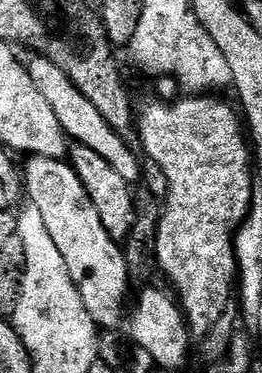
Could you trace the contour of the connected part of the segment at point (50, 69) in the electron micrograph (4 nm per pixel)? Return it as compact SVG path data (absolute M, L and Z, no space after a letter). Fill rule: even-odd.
M48 56L36 57L32 62L29 60L26 68L30 79L34 79L34 87L38 87L38 91L42 91L42 96L46 99L46 103L50 103L50 107L58 115L58 121L65 134L73 142L98 151L98 155L102 159L106 159L112 166L122 169L121 173L124 178L129 181L135 180L135 171L125 167L130 161L125 138L120 137L108 126L106 119L98 111L98 107L94 107L94 103L68 78L61 66L51 56Z

